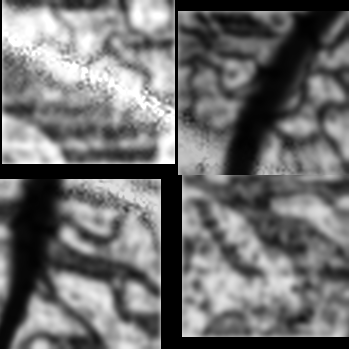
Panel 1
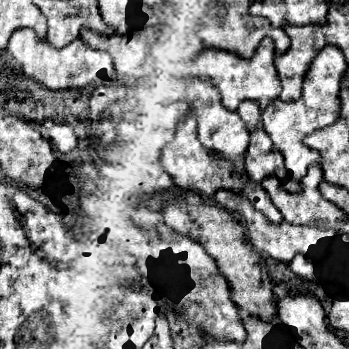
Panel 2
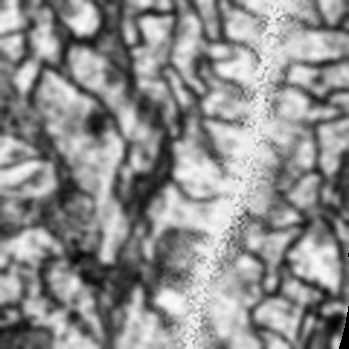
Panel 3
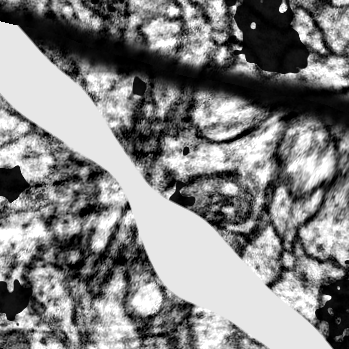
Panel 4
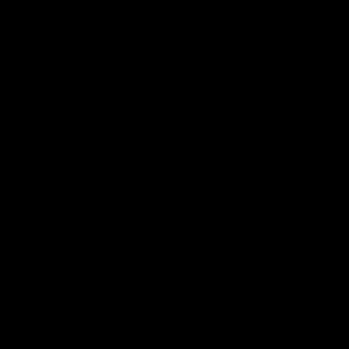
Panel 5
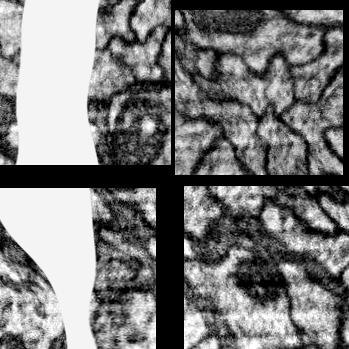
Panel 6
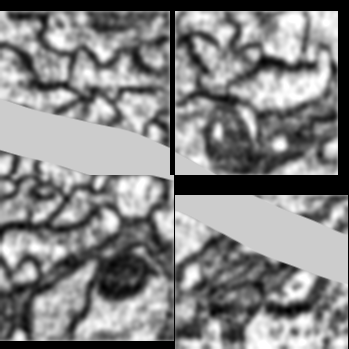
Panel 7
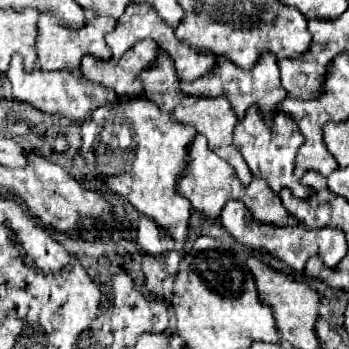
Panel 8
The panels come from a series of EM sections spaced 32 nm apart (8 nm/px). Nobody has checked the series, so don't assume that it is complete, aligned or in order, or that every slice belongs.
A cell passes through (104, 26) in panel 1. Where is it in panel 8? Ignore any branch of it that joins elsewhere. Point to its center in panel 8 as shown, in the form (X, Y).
(57, 48)

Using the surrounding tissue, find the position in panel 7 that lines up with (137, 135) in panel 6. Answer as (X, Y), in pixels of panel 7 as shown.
(226, 141)

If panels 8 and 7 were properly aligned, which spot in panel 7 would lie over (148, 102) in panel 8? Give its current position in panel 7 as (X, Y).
(194, 96)

